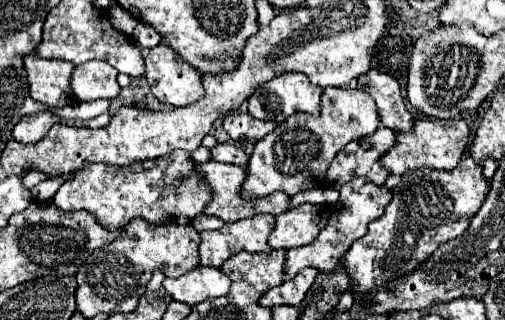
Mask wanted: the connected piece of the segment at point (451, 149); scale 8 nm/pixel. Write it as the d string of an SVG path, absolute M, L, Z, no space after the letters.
M421 119L421 121L415 121L411 131L395 133L395 145L381 157L381 163L393 175L403 175L423 165L431 165L435 169L453 169L463 157L467 137L469 137L469 127L463 119L453 119L453 121Z

